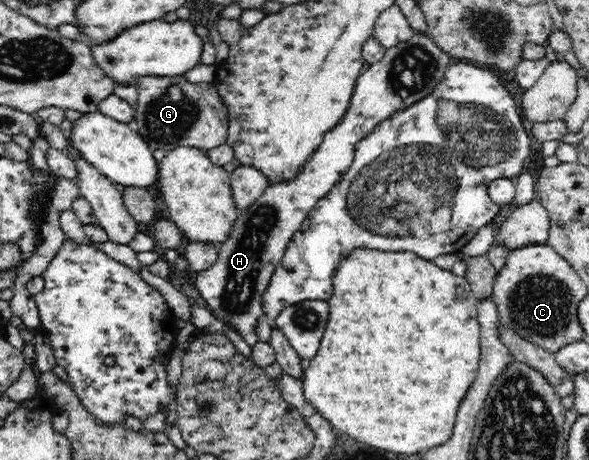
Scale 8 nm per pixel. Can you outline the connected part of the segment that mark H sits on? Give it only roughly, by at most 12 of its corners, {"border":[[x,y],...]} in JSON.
{"border":[[424,33],[357,78],[342,120],[288,183],[239,212],[195,289],[254,346],[263,294],[356,143],[435,90]]}

